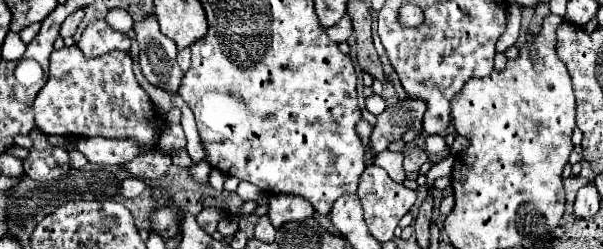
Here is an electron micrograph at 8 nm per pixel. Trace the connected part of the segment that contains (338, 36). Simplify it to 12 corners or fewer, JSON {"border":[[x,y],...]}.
{"border":[[344,16],[328,28],[330,40],[344,42],[352,34],[350,18]]}

